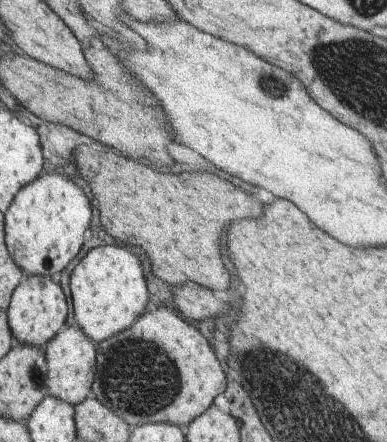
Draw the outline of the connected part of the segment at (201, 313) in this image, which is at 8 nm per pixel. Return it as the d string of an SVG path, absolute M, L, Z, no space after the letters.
M186 282L184 286L171 287L171 289L176 308L188 320L198 321L210 317L221 319L229 307L227 303L212 296L210 290L194 282Z

